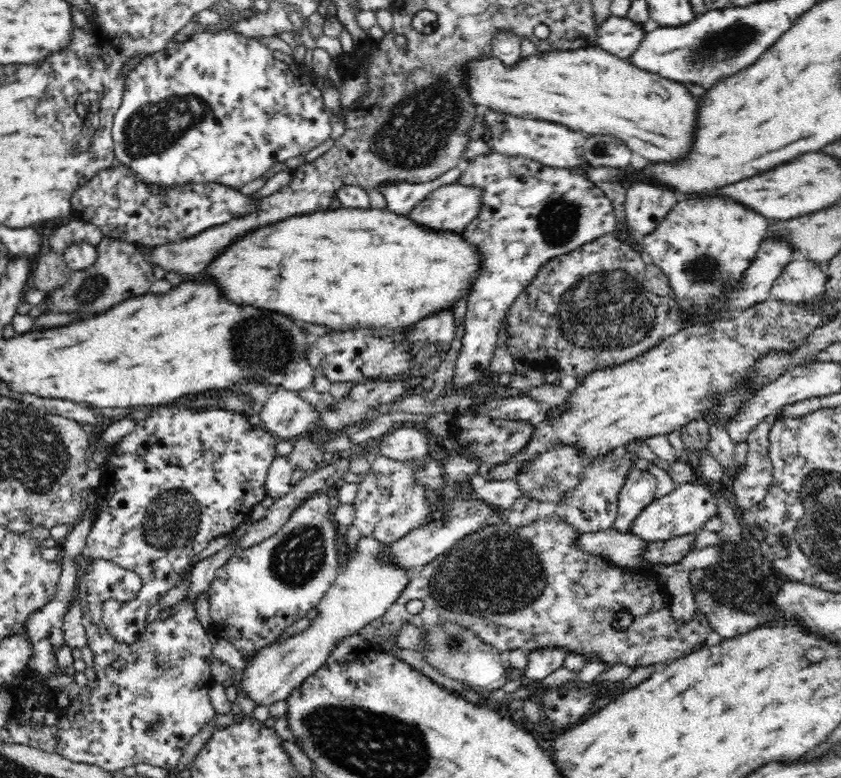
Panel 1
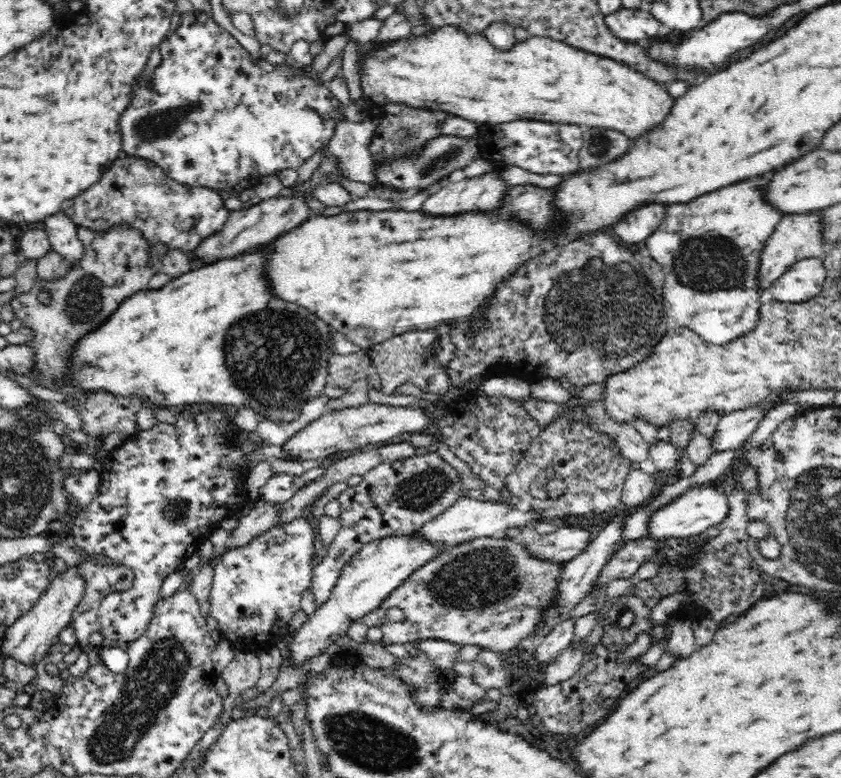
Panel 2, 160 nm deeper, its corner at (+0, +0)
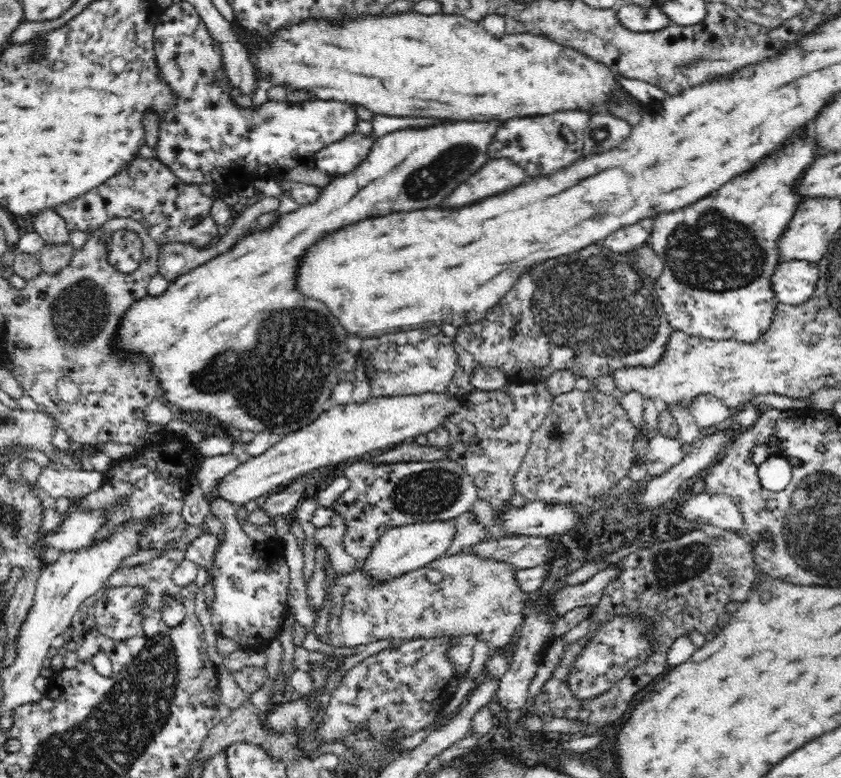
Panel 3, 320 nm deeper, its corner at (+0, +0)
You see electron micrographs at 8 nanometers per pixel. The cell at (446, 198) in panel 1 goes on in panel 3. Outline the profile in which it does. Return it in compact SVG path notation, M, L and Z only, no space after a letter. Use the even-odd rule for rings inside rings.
M490 158L456 192L452 192L452 196L448 196L442 206L466 206L470 202L514 188L522 184L526 176L526 171L510 159Z

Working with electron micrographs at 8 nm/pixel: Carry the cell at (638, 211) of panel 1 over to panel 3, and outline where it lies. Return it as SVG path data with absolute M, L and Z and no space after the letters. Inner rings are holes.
M652 218L640 220L638 224L630 224L626 228L620 228L618 232L612 232L612 236L606 236L602 245L615 253L626 253L628 250L646 245L646 240L652 232Z

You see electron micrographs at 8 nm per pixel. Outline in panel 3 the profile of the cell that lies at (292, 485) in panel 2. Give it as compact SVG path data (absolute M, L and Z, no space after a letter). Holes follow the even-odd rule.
M449 458L432 462L396 462L394 464L374 464L371 460L357 461L340 469L340 475L348 479L348 490L345 490L334 503L333 510L344 518L347 531L344 535L346 552L354 560L363 560L371 553L379 537L389 528L405 524L454 520L456 516L472 510L477 499L477 488L461 464Z

